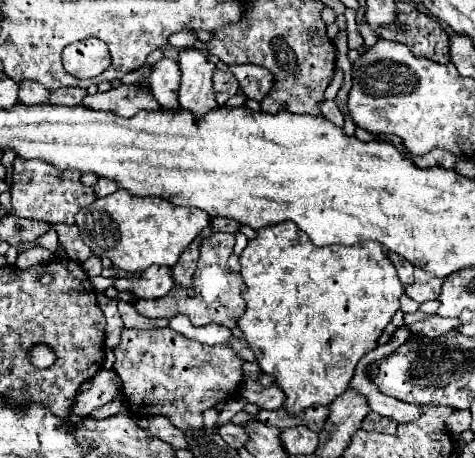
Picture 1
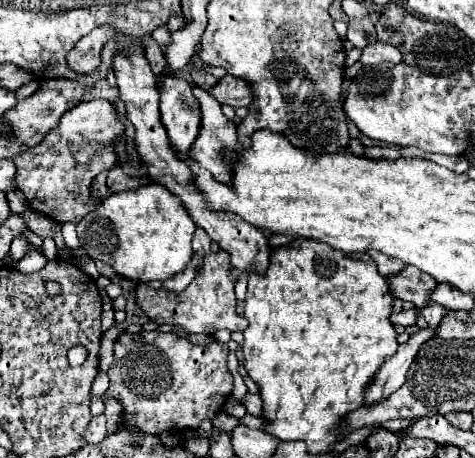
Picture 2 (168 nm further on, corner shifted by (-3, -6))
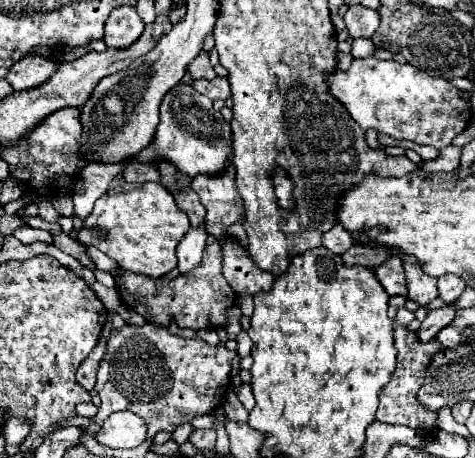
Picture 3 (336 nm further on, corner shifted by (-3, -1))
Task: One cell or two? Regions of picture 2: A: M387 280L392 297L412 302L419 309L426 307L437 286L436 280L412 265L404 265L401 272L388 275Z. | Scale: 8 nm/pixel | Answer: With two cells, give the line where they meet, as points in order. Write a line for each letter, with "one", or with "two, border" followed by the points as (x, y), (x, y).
A: one

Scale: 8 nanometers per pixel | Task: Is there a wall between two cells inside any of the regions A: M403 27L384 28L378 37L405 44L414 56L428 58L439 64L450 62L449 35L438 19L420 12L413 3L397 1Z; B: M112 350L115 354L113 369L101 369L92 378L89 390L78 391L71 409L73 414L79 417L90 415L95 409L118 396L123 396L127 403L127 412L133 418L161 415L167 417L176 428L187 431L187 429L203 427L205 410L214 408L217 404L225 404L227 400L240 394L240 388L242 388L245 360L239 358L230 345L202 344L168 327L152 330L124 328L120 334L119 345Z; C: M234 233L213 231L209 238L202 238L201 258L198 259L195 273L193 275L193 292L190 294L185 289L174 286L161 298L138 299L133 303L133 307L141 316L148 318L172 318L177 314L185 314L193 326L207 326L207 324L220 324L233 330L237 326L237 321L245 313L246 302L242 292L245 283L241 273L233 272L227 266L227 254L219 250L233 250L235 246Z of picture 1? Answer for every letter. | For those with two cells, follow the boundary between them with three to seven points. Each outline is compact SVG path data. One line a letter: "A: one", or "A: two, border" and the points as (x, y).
A: one
B: two, border (112, 370), (120, 380), (121, 393), (123, 395)
C: one

